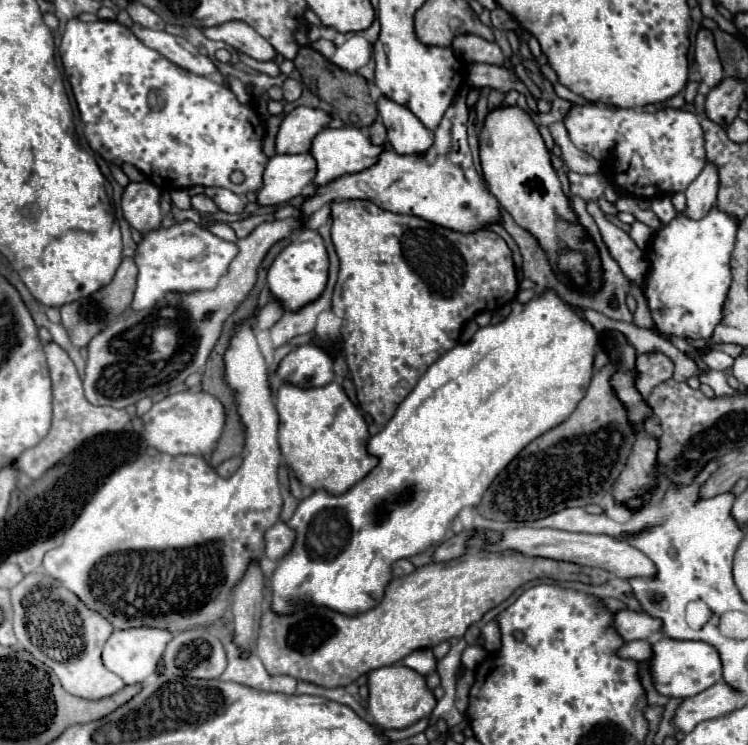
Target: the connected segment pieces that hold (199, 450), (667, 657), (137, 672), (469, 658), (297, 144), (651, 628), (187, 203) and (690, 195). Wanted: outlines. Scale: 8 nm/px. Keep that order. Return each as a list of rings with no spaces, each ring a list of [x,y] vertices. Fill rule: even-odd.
[[[181,391],[157,401],[143,417],[147,445],[167,455],[211,455],[225,425],[223,403],[207,391]]]
[[[661,637],[657,643],[653,643],[653,653],[655,657],[651,659],[651,673],[653,673],[655,689],[661,695],[687,699],[721,681],[721,657],[719,651],[709,643],[677,641],[677,639]]]
[[[137,627],[137,629],[125,629],[125,631],[113,631],[113,635],[107,639],[103,647],[103,665],[119,675],[127,685],[143,683],[151,673],[155,673],[157,663],[165,651],[165,645],[171,641],[171,633],[163,629],[149,629],[149,627]]]
[[[469,645],[469,647],[463,651],[463,655],[461,655],[461,663],[463,663],[463,667],[467,667],[467,669],[475,669],[477,663],[481,663],[485,655],[487,655],[487,651],[485,651],[483,647],[479,647],[479,645]]]
[[[295,107],[277,133],[277,153],[307,153],[313,137],[331,121],[331,113],[313,107]]]
[[[619,611],[615,615],[615,629],[625,641],[649,639],[655,633],[661,633],[661,619],[645,615],[643,611]]]
[[[177,189],[177,191],[171,191],[171,201],[173,205],[177,205],[179,209],[189,209],[191,207],[191,197],[185,189]]]
[[[707,163],[701,175],[687,187],[687,209],[683,211],[691,219],[701,219],[703,215],[709,213],[713,203],[717,201],[717,189],[715,183],[719,185],[719,175],[717,175],[717,165]]]

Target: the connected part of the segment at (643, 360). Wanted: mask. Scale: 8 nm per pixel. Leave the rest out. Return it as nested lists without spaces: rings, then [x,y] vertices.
[[[657,351],[637,353],[635,371],[637,371],[635,387],[643,395],[643,399],[647,399],[653,387],[667,381],[673,375],[673,361],[667,355],[657,353]]]

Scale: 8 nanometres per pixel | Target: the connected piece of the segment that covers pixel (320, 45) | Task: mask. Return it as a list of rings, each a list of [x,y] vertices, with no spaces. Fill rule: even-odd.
[[[319,39],[319,41],[311,43],[311,47],[313,47],[315,51],[319,51],[319,53],[323,53],[327,59],[331,59],[331,57],[333,57],[333,53],[337,51],[335,43],[333,43],[333,41],[327,41],[327,39]]]

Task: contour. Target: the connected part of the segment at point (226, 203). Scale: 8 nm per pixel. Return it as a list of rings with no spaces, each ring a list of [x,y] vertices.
[[[207,187],[205,195],[211,197],[221,211],[227,211],[227,213],[241,213],[245,207],[245,203],[239,195],[231,193],[229,189],[223,189],[223,187]]]

